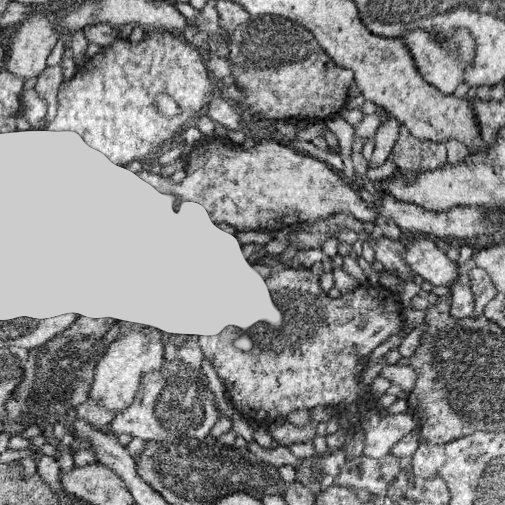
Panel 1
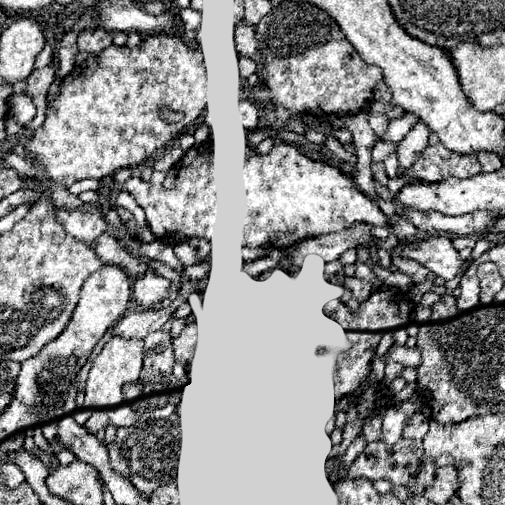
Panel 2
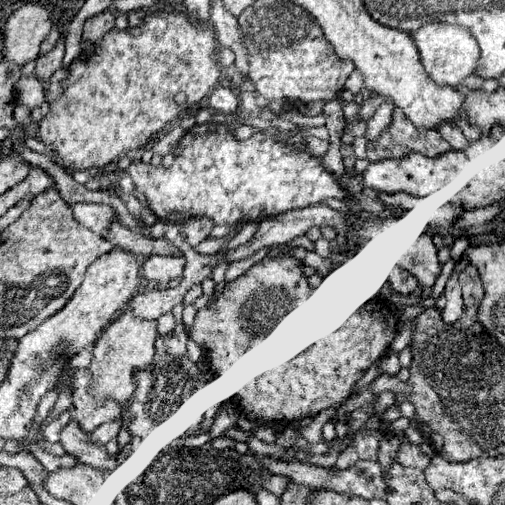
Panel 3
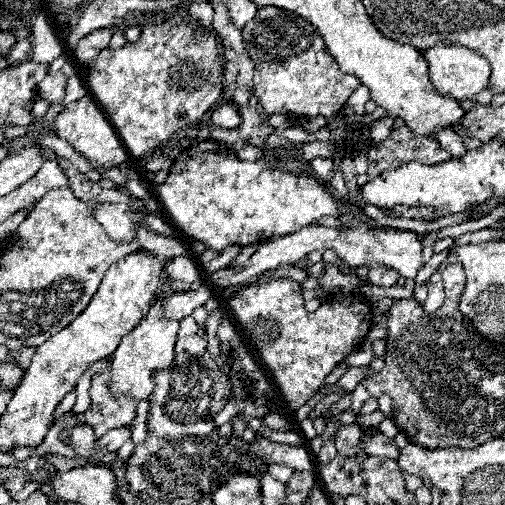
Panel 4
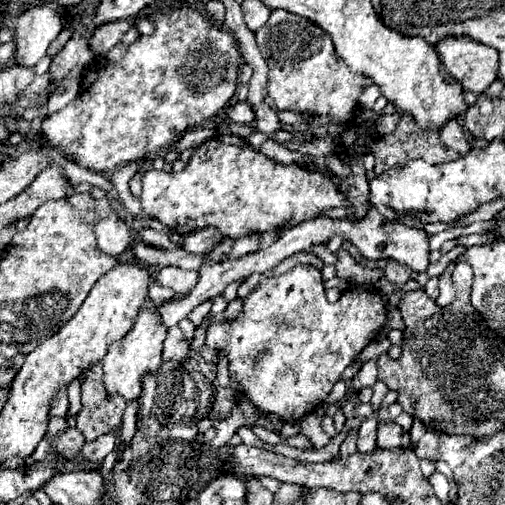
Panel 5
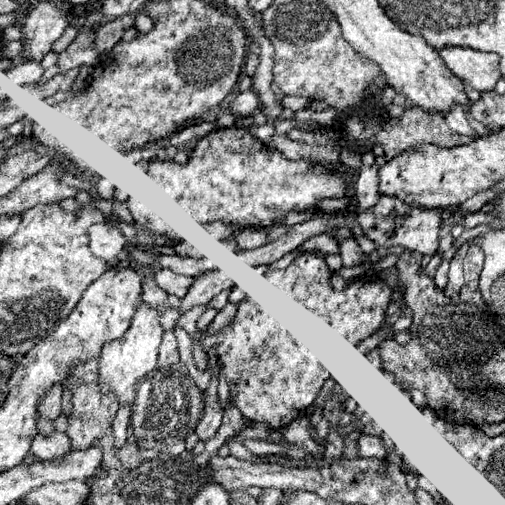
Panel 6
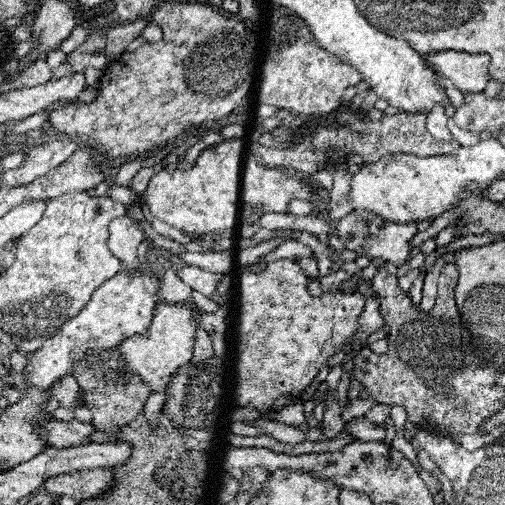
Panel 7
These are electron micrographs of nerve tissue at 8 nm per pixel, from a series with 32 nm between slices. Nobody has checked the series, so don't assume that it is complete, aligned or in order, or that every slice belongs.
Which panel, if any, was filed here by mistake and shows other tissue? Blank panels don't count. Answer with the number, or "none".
none

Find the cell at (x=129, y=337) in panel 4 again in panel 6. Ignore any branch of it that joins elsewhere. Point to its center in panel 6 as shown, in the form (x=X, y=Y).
(x=122, y=364)

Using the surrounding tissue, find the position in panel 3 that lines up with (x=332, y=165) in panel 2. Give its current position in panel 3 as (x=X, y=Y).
(x=304, y=149)

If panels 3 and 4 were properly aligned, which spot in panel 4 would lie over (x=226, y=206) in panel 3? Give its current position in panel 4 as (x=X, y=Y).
(x=223, y=229)

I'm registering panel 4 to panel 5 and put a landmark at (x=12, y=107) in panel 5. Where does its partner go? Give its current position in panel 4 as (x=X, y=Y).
(x=26, y=98)

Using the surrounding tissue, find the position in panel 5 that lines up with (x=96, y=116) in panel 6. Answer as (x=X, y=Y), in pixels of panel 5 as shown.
(x=91, y=125)

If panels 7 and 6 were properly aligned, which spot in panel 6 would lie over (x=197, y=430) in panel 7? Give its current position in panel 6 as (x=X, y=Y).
(x=156, y=439)

